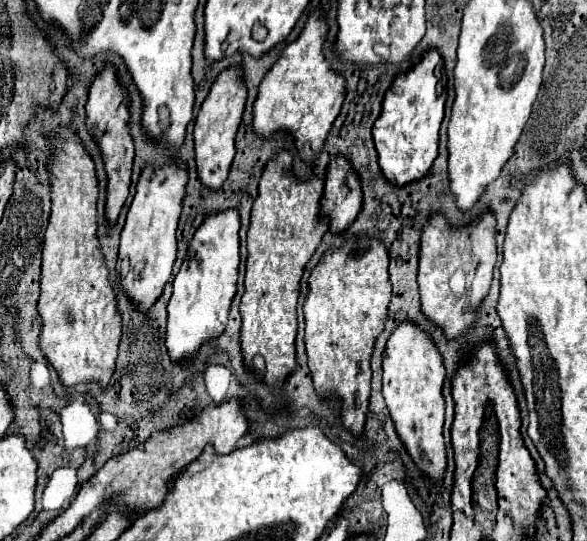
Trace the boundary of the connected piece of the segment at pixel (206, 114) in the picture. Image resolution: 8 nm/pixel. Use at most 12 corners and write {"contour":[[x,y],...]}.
{"contour":[[237,69],[223,71],[195,119],[203,187],[229,177],[245,105]]}

